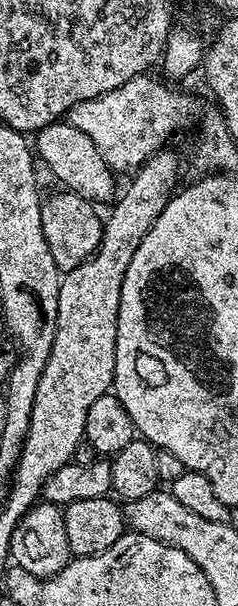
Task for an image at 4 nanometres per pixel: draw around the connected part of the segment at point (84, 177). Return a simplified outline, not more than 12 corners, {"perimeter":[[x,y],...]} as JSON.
{"perimeter":[[71,122],[33,139],[60,188],[96,205],[116,198],[116,172]]}

